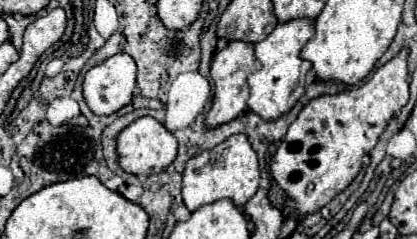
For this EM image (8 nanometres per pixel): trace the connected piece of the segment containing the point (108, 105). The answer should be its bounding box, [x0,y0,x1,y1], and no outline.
[84,54,136,114]

